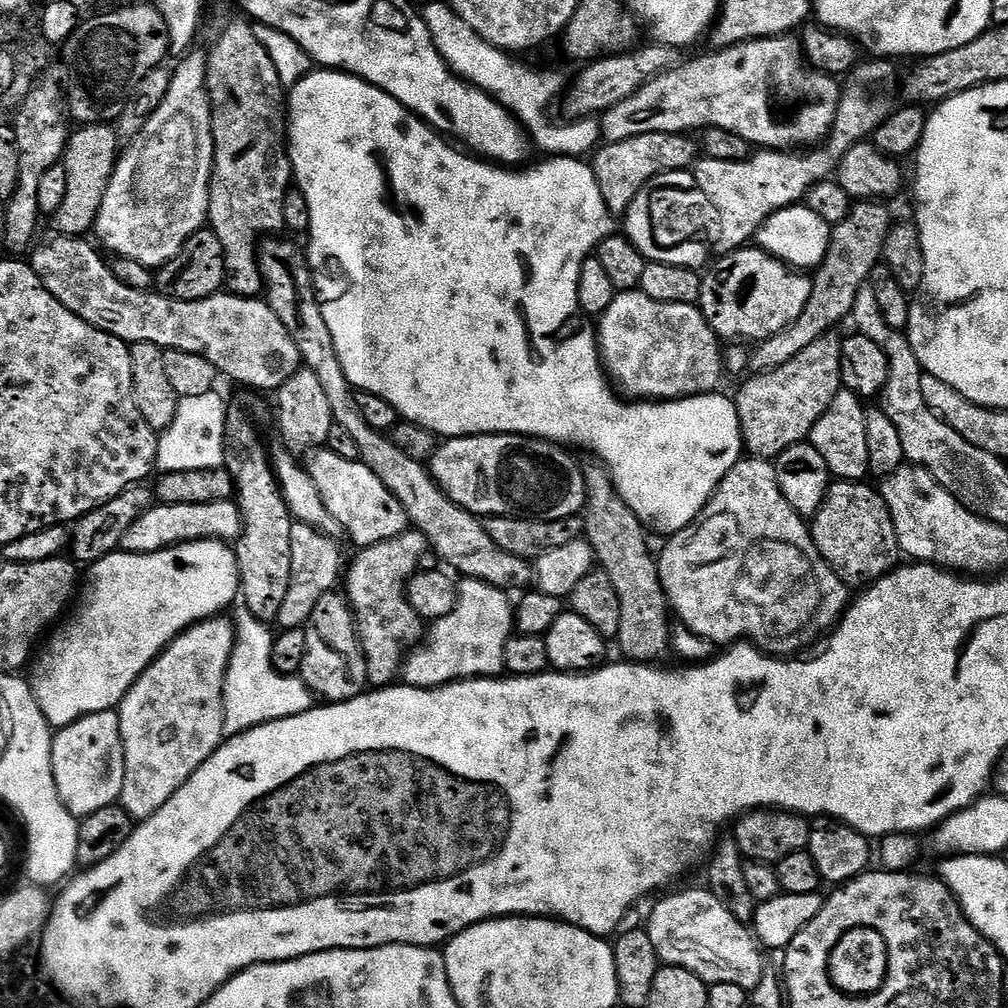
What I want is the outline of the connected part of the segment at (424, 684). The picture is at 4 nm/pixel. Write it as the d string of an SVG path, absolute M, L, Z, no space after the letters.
M481 580L459 581L456 590L456 605L450 614L441 620L431 621L426 635L407 653L402 664L403 683L410 688L442 688L446 684L455 684L457 680L475 680L477 678L500 678L505 675L504 659L506 642L514 634L514 604L508 601L509 593L495 588Z

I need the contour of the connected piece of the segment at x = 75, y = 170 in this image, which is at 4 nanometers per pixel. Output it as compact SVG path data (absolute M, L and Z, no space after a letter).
M86 124L77 127L69 135L68 145L64 148L62 157L66 170L66 190L58 210L50 216L52 228L56 231L53 233L57 237L84 238L93 231L98 210L102 206L102 198L106 194L106 186L118 159L118 136L110 129L108 124Z

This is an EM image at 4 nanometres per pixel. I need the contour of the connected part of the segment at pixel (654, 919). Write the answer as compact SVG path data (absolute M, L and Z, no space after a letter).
M707 887L688 888L685 892L676 892L673 896L658 901L648 916L646 931L650 942L654 942L654 950L660 961L690 970L709 984L734 982L734 986L753 990L762 979L762 964L766 956L761 945L750 931L749 925L734 918L734 914L730 914L730 910L726 910L726 906L722 906L722 902L718 902L718 898L714 898L714 894Z

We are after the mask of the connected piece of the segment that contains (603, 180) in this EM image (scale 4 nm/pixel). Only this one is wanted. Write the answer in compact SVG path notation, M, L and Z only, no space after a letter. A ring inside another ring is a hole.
M655 132L638 134L617 144L605 143L594 152L596 161L590 167L602 192L606 206L613 217L620 218L631 209L636 197L645 191L652 179L663 177L665 172L682 172L693 167L698 148L692 145L693 137L678 132ZM697 152L697 153L696 153ZM621 215L621 216L620 216Z

